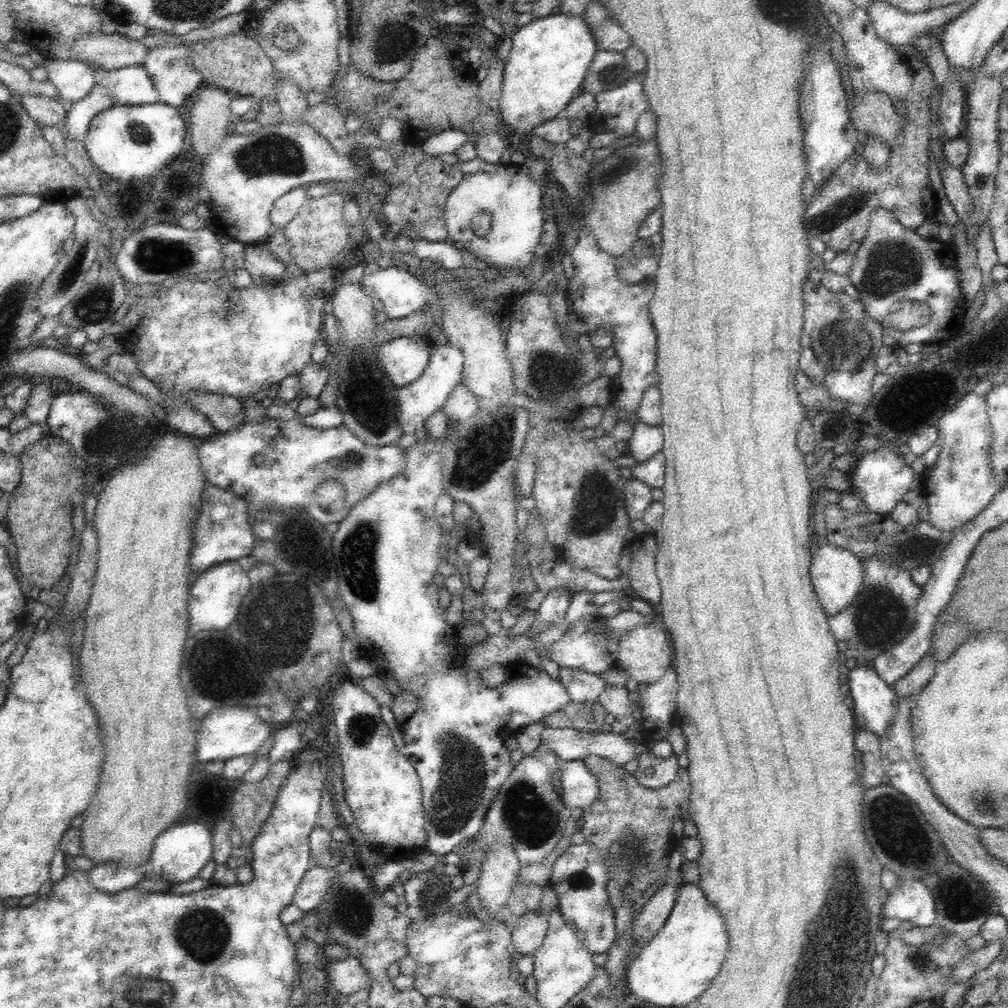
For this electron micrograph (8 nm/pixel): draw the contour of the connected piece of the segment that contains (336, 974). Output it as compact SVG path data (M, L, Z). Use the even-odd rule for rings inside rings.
M350 954L336 960L325 960L322 967L326 970L330 985L339 995L351 996L370 987L370 975L359 959Z

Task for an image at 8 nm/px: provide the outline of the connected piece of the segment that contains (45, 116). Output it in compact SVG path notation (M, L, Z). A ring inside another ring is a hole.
M16 95L16 97L30 118L46 126L57 125L64 121L72 105L70 102L42 95Z

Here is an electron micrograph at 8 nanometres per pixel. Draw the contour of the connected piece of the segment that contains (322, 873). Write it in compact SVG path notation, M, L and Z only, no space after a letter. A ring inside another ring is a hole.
M314 865L309 868L300 884L298 884L292 904L304 911L304 914L311 912L313 909L317 910L320 902L329 892L332 880L329 870Z

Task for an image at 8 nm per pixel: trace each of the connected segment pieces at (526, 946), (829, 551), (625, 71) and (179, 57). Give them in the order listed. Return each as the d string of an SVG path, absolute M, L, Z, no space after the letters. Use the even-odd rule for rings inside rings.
M537 909L516 920L511 934L516 952L522 955L534 953L548 933L548 915Z
M826 539L812 554L810 580L819 603L824 607L824 612L829 617L834 616L856 598L856 594L862 586L862 580L864 580L864 564L853 552L845 548L838 548Z
M597 50L580 87L583 92L596 95L628 82L634 73L627 65L623 52Z
M180 43L153 48L141 64L164 104L180 106L203 87L202 73L186 60L188 46Z

